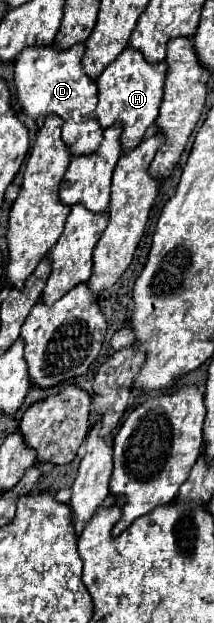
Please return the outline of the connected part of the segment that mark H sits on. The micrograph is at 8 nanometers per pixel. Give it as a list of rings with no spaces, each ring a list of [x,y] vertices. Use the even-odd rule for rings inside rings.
[[[127,46],[97,78],[99,104],[95,116],[99,118],[99,124],[103,128],[109,128],[113,122],[123,124],[123,134],[121,134],[123,152],[135,148],[145,138],[145,132],[155,124],[163,96],[165,72],[167,72],[165,60],[149,64],[139,50]]]

